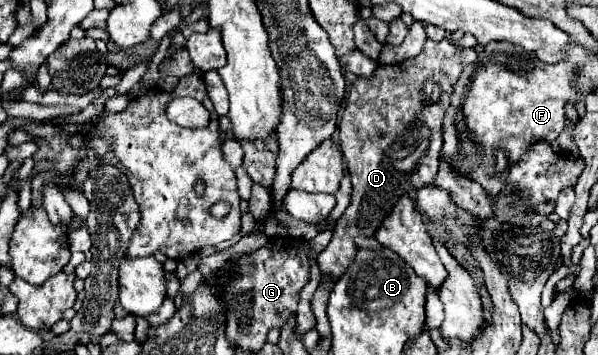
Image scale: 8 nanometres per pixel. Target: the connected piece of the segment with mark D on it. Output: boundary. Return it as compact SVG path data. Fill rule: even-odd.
M428 39L424 43L422 53L414 59L402 61L402 67L400 65L378 67L374 77L370 79L358 77L352 83L346 109L338 123L338 137L340 137L338 145L346 163L346 171L352 181L352 201L342 213L342 217L336 221L330 245L318 255L318 267L322 271L322 277L330 275L332 281L336 281L346 271L346 267L354 261L354 255L358 251L358 247L354 245L354 237L356 235L372 237L374 231L382 225L382 219L390 213L390 209L404 191L430 185L430 181L438 173L438 153L442 149L442 119L450 105L452 85L458 81L464 65L474 61L476 61L474 49L458 49L448 39L440 43Z

